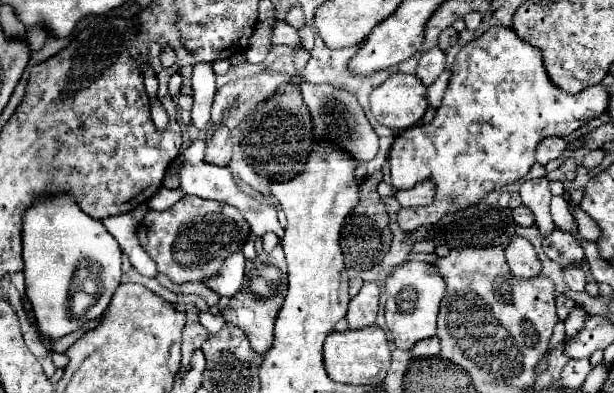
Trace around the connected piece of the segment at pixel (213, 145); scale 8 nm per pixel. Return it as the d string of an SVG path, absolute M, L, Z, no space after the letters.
M215 125L207 131L207 149L205 149L205 161L211 165L229 165L231 161L231 137L229 129L225 125Z

